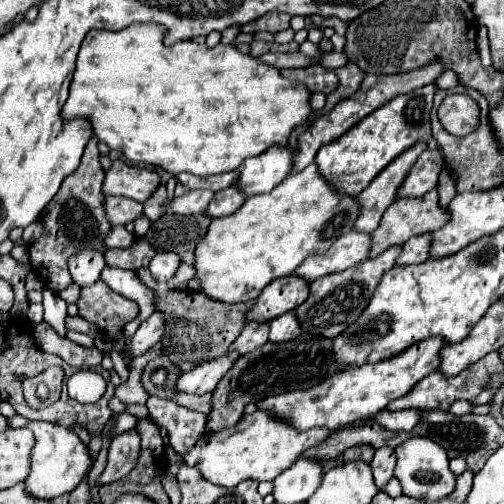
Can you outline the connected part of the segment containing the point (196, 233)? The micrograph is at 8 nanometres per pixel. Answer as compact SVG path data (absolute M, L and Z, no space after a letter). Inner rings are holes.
M167 213L151 225L147 239L157 251L175 251L183 263L193 265L195 249L209 229L211 217L201 215L175 215Z

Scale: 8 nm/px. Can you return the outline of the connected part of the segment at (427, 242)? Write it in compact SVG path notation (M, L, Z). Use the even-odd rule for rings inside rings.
M431 233L411 237L403 245L403 253L397 259L397 265L409 265L409 263L423 263L429 259L429 247L431 247Z

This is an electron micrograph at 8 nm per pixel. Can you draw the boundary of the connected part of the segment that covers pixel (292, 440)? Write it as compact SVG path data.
M257 409L251 415L243 415L243 419L231 427L217 433L205 433L195 447L185 455L185 463L193 465L201 471L201 475L221 487L235 487L243 479L257 479L257 481L273 481L279 473L289 469L307 449L321 445L327 437L337 431L331 429L307 429L297 431L291 429L273 413L265 409Z

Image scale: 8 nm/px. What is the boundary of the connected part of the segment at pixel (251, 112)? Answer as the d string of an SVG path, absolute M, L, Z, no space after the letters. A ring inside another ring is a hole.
M137 23L137 25L131 25L127 29L121 29L121 31L103 31L103 29L91 29L85 39L83 39L83 45L79 49L79 55L77 55L77 67L75 67L75 75L73 75L73 81L71 81L71 87L69 87L69 99L67 103L63 105L61 109L61 117L65 121L71 121L71 119L79 119L79 117L85 117L91 127L93 127L93 135L107 143L109 149L117 149L125 155L125 159L129 159L131 163L135 165L155 165L155 167L163 167L165 171L177 175L181 171L189 171L193 175L199 175L199 177L209 177L209 175L217 175L217 173L223 173L223 171L233 171L237 169L247 157L255 157L259 153L263 153L265 149L269 149L271 145L279 143L279 145L287 145L287 137L291 133L291 129L295 129L297 125L305 123L307 115L311 113L311 107L307 103L309 99L309 89L299 83L299 81L289 81L289 79L283 79L279 69L271 67L271 65L265 65L265 63L259 63L255 57L251 55L243 55L239 53L233 45L223 45L219 43L217 47L209 49L207 45L199 45L195 41L183 41L181 43L181 59L173 59L173 49L163 45L163 37L165 37L165 29L161 25L155 25L155 23Z

